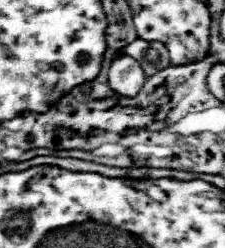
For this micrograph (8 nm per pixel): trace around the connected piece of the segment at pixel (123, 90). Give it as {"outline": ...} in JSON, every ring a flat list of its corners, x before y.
{"outline":[[113,60,109,68,109,86,121,96,135,96,141,88,141,82,137,82,137,68,117,68,115,72]]}

